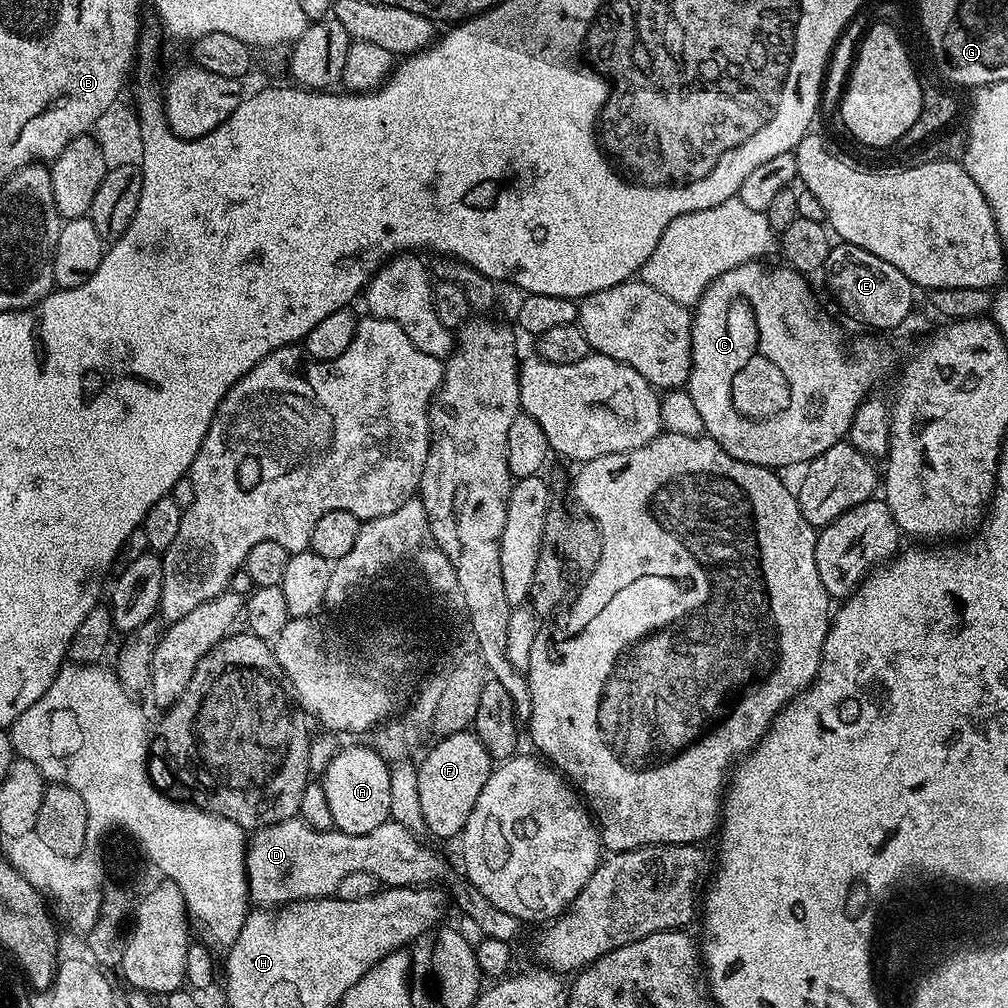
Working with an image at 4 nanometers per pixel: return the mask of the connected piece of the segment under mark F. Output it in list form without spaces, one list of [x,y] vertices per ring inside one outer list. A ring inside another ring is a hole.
[[[475,731],[459,732],[441,736],[437,744],[424,756],[424,761],[416,768],[418,778],[418,802],[422,810],[424,828],[440,840],[459,837],[478,794],[490,778],[494,761],[492,755],[482,746]]]

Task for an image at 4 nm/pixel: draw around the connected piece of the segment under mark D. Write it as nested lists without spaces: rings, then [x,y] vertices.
[[[299,818],[283,820],[251,833],[246,844],[248,899],[261,908],[296,904],[299,900],[323,900],[336,891],[338,882],[350,874],[365,872],[389,888],[436,886],[448,880],[447,891],[456,895],[456,904],[476,923],[481,937],[489,940],[515,941],[520,932],[521,917],[498,910],[468,878],[452,868],[432,848],[420,841],[417,833],[406,830],[394,819],[388,819],[370,834],[346,834],[335,830],[312,829]]]

